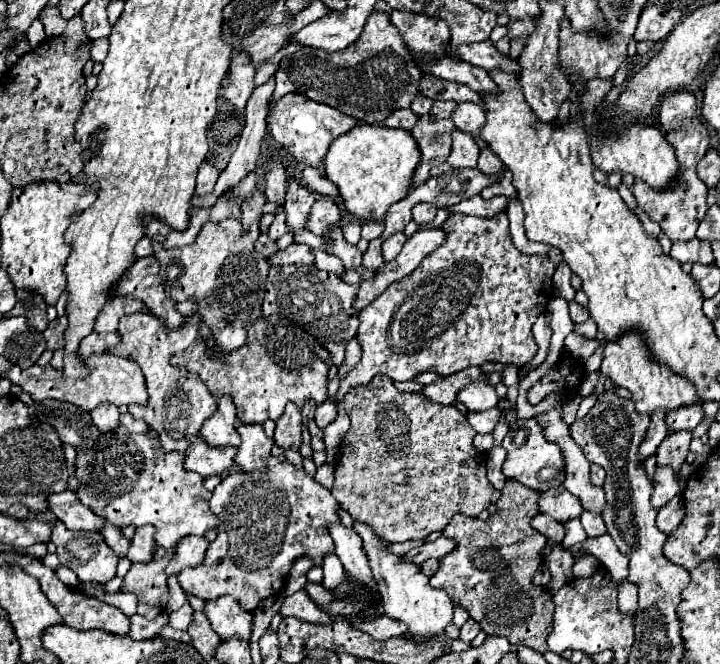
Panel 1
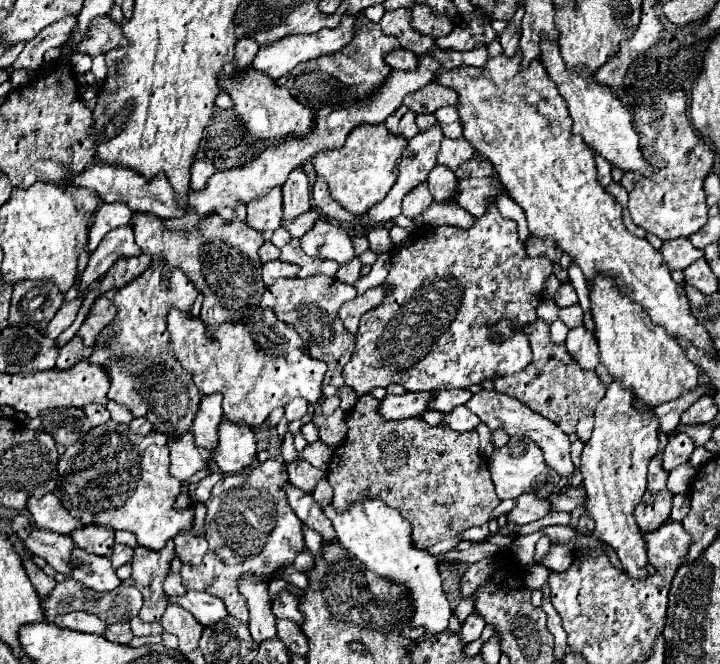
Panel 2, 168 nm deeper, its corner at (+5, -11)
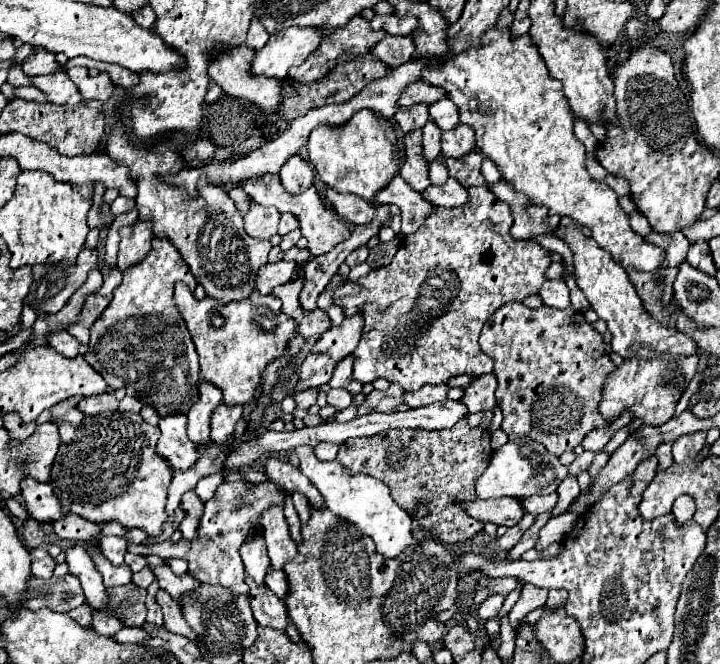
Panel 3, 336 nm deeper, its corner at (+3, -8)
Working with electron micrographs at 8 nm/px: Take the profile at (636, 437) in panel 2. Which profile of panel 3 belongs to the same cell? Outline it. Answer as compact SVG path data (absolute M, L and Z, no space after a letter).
M631 357L631 361L623 361L619 367L615 367L615 371L605 379L603 385L603 399L599 403L599 411L601 415L613 423L621 411L629 409L633 411L635 417L643 419L645 425L663 425L665 421L669 421L675 415L675 405L683 395L683 389L689 385L689 381L693 379L695 371L697 371L697 363L699 357L657 357L657 361L645 361L645 357Z

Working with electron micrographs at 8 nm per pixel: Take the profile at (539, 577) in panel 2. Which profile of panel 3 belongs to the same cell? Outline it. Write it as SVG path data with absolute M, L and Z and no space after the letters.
M525 583L519 601L515 603L515 607L513 607L511 613L509 613L509 617L511 617L511 627L515 627L529 611L533 611L533 609L537 609L537 607L543 607L545 601L547 601L547 591L545 591L545 589L539 589L539 587L535 587L535 585Z

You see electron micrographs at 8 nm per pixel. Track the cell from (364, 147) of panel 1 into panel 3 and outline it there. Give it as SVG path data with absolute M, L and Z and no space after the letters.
M369 109L355 113L349 119L349 125L341 125L341 129L329 129L329 125L319 125L309 135L307 143L309 159L317 169L319 179L341 191L355 193L365 201L373 201L375 193L381 191L397 173L397 139L395 129L389 119L379 113L369 113Z

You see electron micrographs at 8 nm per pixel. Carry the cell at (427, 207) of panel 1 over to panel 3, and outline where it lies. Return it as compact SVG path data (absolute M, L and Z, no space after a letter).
M417 129L413 133L405 133L403 143L405 143L405 163L403 163L399 173L405 181L409 181L409 185L415 191L421 193L431 185L431 181L429 181L429 163L423 157L421 129Z

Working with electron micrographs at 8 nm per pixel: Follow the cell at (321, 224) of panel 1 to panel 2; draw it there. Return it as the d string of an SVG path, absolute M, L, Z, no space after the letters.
M309 210L309 212L305 212L303 216L295 218L293 222L283 222L283 226L291 232L293 238L303 238L303 236L315 226L315 220L319 220L319 218L321 218L321 216L319 216L315 210Z

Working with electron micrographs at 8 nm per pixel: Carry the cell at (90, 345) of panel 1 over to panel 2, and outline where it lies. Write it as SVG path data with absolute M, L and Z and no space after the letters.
M79 334L73 336L61 350L59 350L59 358L57 358L57 368L59 370L67 370L71 368L75 362L83 360L83 340L79 340Z

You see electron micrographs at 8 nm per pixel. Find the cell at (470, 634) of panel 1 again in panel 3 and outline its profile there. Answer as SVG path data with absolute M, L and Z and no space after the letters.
M491 595L491 597L487 597L487 599L481 603L479 611L477 611L479 621L481 621L481 623L485 623L485 621L493 619L493 617L499 613L499 609L501 609L503 601L505 601L505 597L503 597L503 595Z

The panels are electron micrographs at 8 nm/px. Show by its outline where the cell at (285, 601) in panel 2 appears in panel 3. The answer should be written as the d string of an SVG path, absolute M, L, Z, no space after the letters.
M269 567L269 577L265 577L265 585L279 597L279 599L285 599L287 595L287 577L281 569L275 569L275 567Z

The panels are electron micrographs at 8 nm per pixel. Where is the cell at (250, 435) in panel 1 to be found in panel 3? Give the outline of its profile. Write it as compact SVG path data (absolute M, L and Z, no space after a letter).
M221 403L213 411L213 417L211 417L211 441L217 443L217 445L227 443L231 439L231 435L235 431L235 425L241 419L241 415L243 415L241 405L231 407L231 405Z

